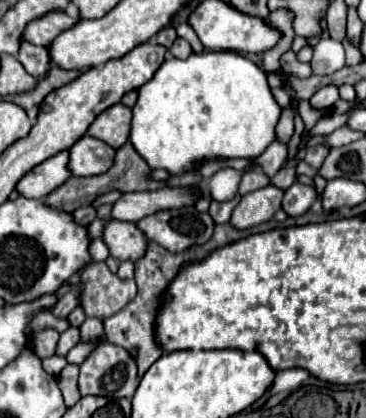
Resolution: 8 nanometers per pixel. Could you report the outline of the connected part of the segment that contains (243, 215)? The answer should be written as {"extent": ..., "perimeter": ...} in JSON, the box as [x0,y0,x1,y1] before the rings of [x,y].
{"extent":[229,185,283,229],"perimeter":[[[267,185],[263,189],[247,193],[233,209],[229,223],[235,229],[247,229],[265,223],[275,215],[277,209],[281,209],[281,199],[283,199],[283,191],[277,189],[275,185]]]}

